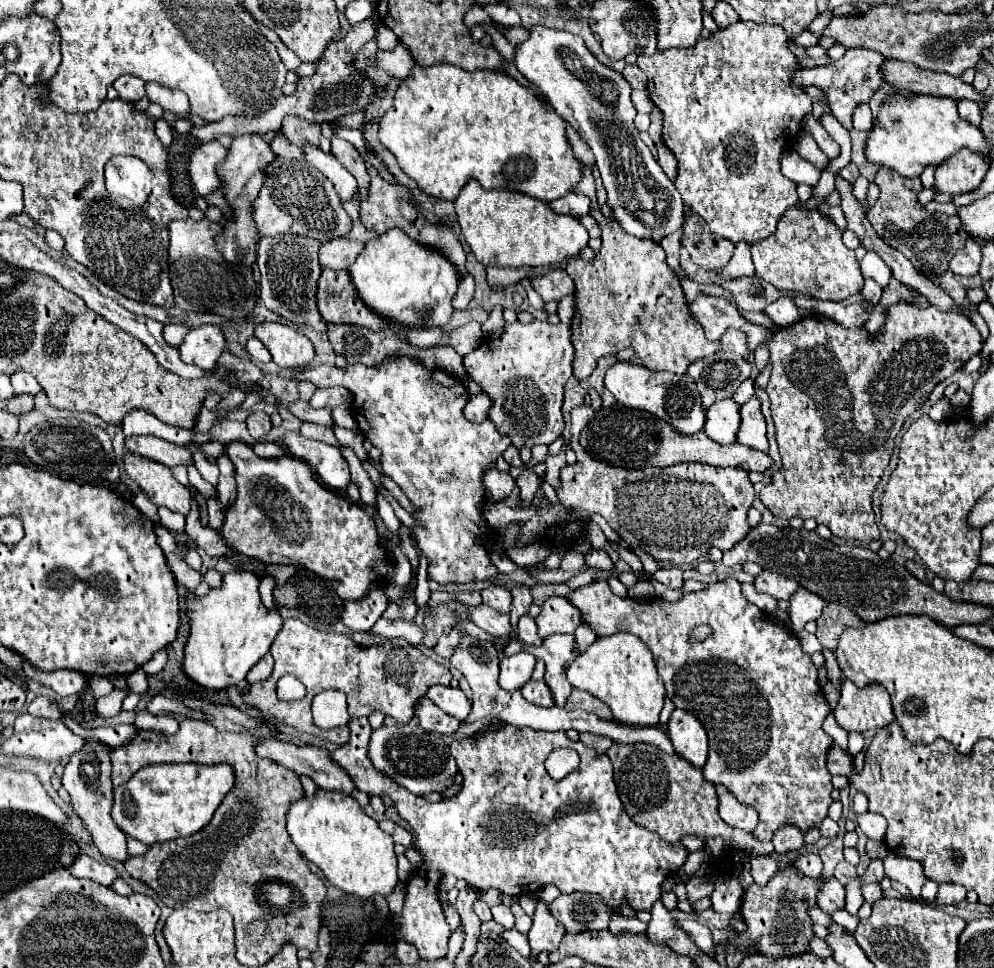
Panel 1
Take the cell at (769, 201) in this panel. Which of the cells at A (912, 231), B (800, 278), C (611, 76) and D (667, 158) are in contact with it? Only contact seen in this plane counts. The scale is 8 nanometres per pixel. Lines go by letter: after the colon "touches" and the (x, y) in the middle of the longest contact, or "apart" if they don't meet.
A: apart
B: touches (775, 226)
C: touches (678, 191)
D: touches (674, 157)

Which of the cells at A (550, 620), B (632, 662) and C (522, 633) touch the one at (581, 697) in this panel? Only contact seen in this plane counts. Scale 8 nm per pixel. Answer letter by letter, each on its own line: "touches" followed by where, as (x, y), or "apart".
A: apart
B: touches (596, 698)
C: apart

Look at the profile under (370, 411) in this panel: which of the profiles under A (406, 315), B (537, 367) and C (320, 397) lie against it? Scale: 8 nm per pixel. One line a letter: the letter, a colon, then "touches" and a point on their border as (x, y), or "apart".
A: apart
B: touches (499, 430)
C: touches (335, 386)

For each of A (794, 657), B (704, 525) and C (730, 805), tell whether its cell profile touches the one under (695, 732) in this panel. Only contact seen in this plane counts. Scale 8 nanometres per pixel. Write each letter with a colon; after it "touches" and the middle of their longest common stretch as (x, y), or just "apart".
A: touches (702, 726)
B: apart
C: apart

